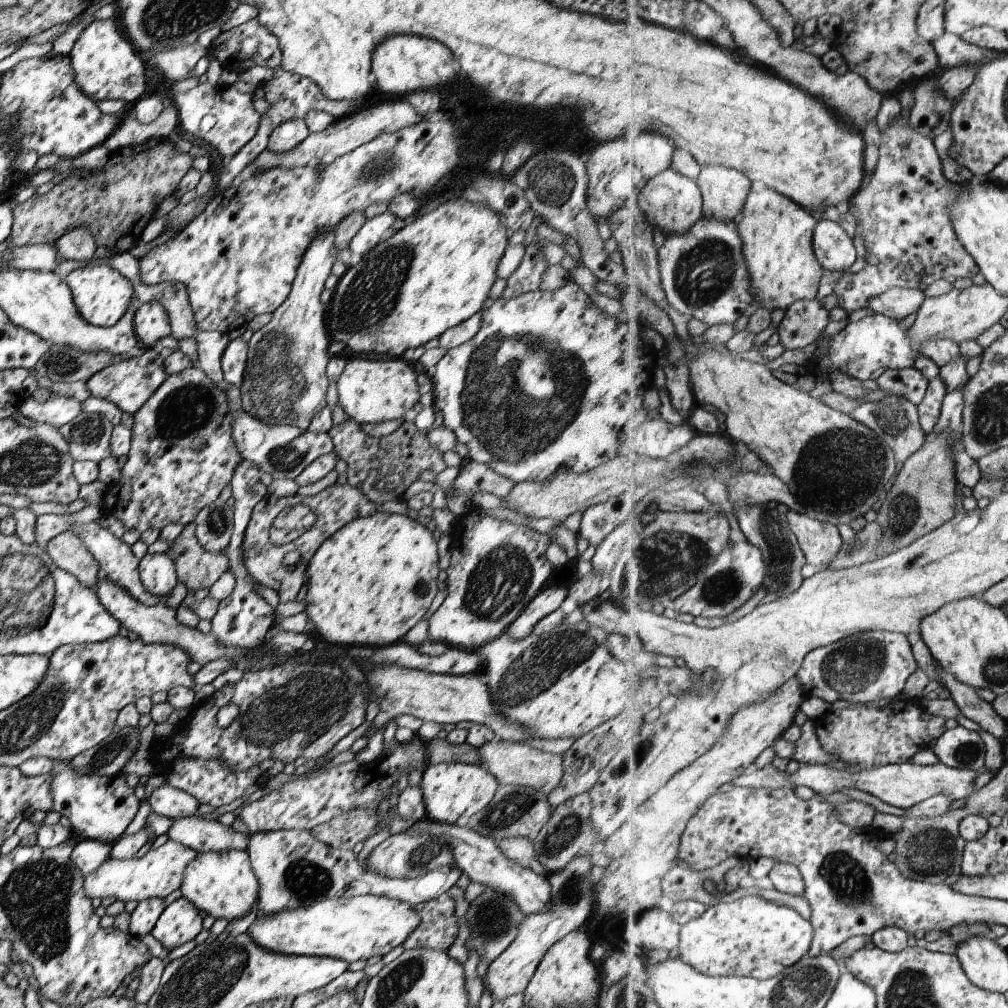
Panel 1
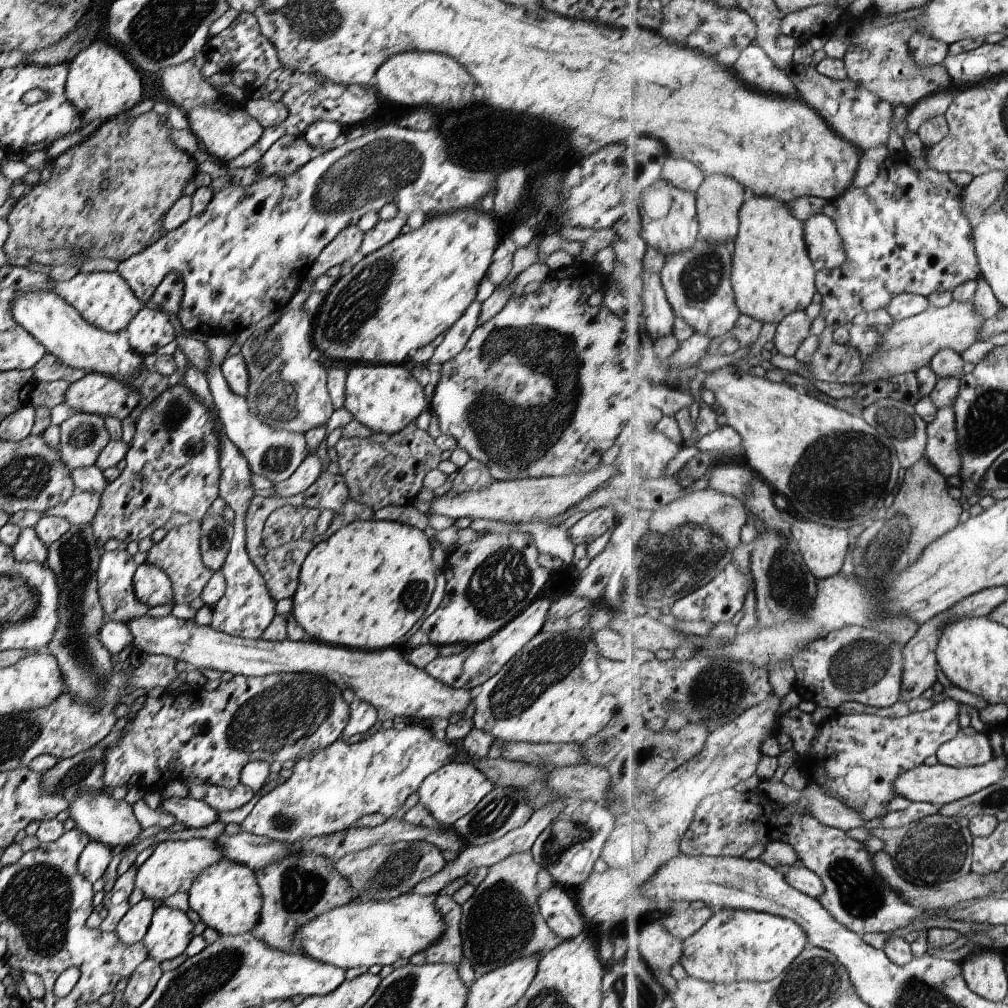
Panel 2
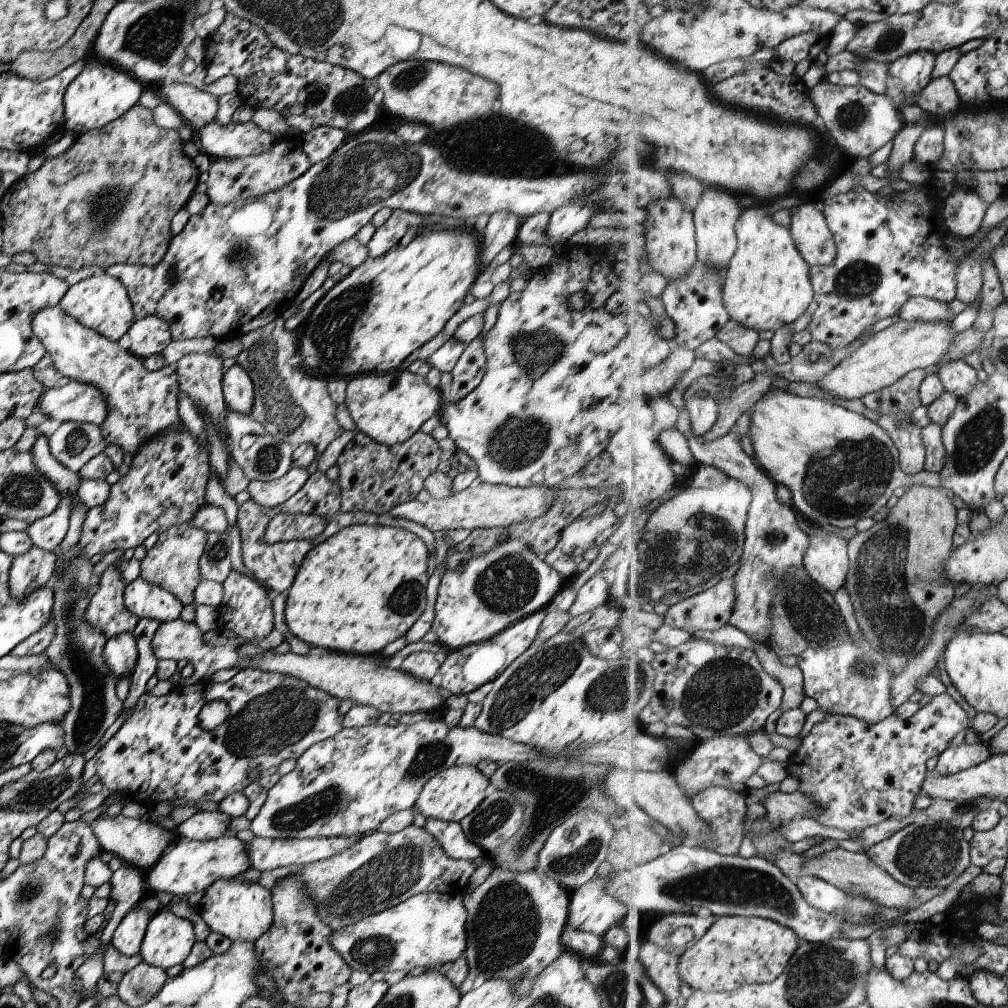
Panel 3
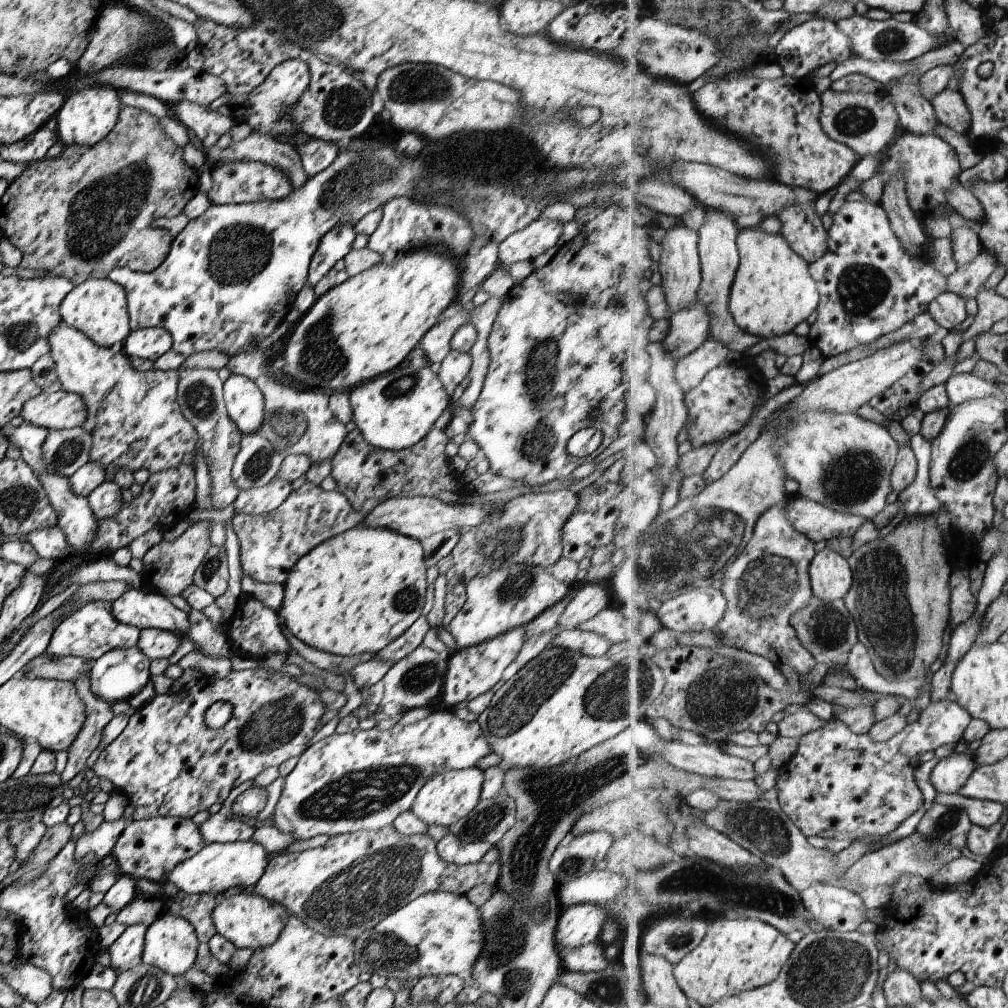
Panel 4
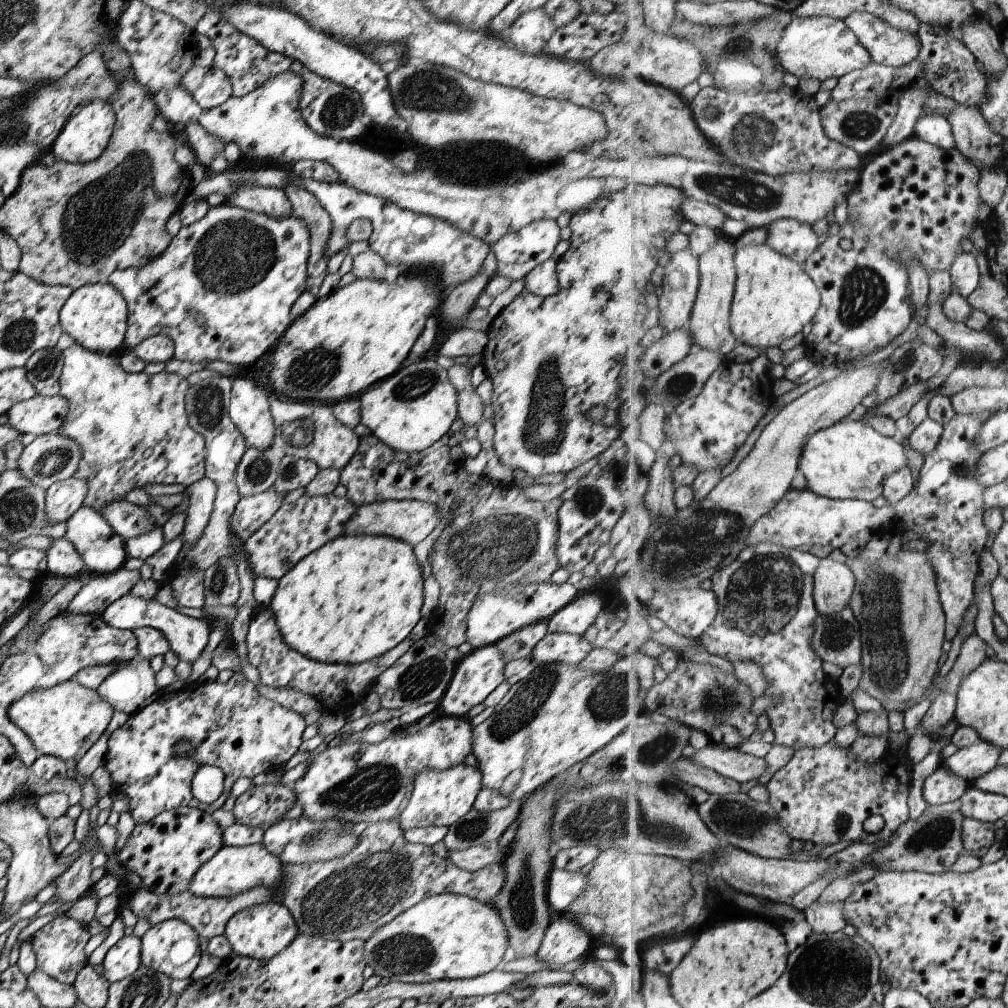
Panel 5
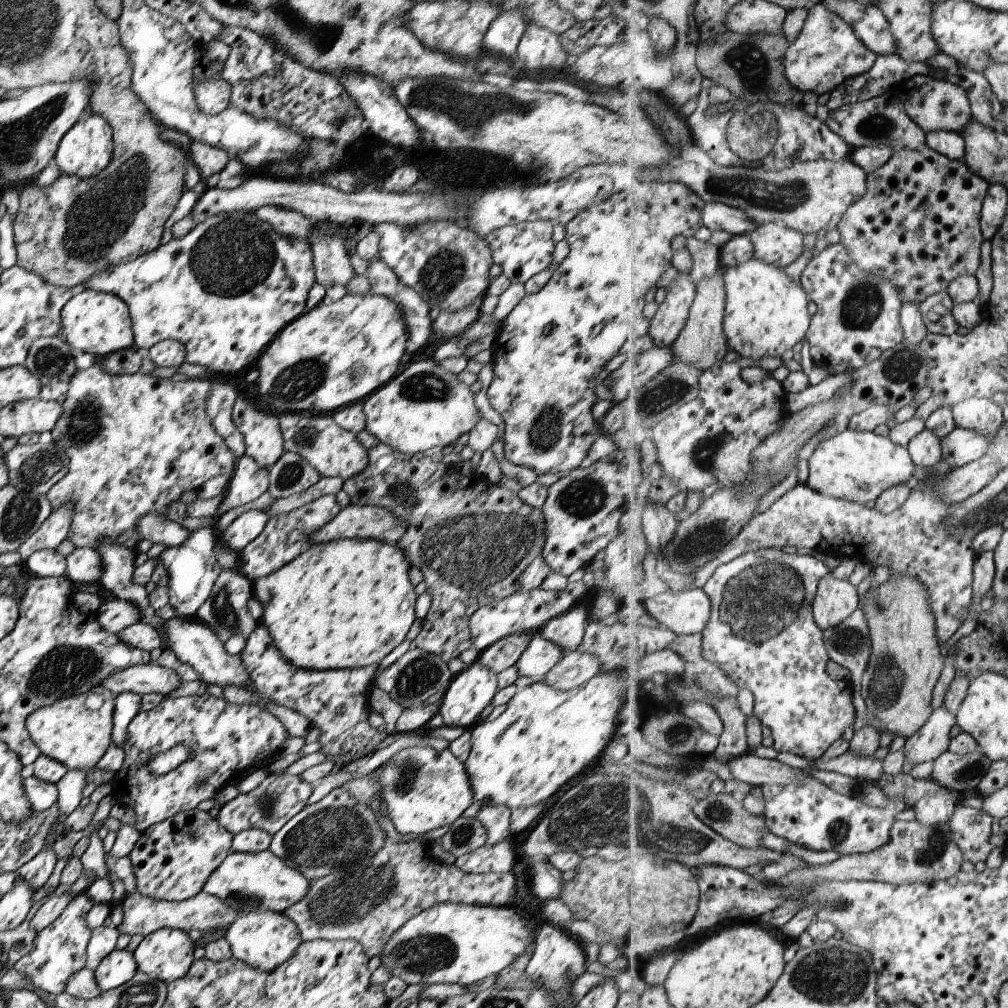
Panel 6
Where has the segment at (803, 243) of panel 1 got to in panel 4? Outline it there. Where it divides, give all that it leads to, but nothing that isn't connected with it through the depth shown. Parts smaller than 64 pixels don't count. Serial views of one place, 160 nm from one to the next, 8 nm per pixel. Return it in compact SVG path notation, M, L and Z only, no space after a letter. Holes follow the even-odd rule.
M761 227L743 229L738 236L740 265L730 296L730 311L737 324L748 333L759 338L770 339L793 332L801 322L805 322L820 305L818 282L806 261L781 234L769 234Z

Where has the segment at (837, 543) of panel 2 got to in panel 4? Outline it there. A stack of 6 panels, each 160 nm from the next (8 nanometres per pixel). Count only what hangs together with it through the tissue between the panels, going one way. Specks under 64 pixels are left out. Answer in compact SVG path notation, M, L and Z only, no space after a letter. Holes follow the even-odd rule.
M824 548L812 560L810 579L814 596L829 602L843 600L851 590L854 570L847 558L838 552Z

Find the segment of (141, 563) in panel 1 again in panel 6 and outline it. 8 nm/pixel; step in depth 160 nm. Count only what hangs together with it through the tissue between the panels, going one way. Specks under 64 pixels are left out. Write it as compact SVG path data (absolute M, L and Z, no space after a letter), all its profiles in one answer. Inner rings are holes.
M121 599L103 602L96 612L96 620L107 633L117 634L121 629L136 623L139 618L138 610ZM171 617L164 624L167 648L173 651L177 660L187 663L198 675L198 679L210 685L225 687L239 687L245 689L251 682L244 664L241 662L239 653L229 654L225 651L223 643L202 622L195 618L181 619Z

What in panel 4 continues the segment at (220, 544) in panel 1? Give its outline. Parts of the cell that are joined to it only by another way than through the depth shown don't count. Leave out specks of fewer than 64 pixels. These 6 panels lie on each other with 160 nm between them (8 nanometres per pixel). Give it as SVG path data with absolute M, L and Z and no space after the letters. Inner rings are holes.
M211 545L192 576L192 583L208 592L214 599L227 588L227 555L223 547Z

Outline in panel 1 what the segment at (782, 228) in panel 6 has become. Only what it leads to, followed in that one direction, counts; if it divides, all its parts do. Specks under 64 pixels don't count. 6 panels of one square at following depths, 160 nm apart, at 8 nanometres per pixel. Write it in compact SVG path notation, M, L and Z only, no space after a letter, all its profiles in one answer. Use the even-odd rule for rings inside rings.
M819 219L814 230L814 251L823 268L831 272L849 270L857 260L857 248L837 222Z

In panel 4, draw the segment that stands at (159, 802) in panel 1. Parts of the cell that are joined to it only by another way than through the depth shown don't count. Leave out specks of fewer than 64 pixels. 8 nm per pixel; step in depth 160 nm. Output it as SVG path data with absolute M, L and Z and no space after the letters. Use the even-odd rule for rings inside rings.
M247 780L247 782L239 784L239 786L235 786L229 792L229 796L221 803L220 810L199 825L199 832L203 837L204 844L248 841L251 838L255 828L232 818L231 808L234 799L247 788L253 787L252 783L253 780Z

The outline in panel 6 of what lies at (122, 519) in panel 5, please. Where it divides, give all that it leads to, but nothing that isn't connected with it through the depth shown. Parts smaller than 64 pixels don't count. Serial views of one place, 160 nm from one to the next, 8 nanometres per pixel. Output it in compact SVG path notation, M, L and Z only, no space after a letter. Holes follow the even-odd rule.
M155 514L142 516L138 520L136 531L141 539L150 540L152 544L163 544L165 547L178 547L190 535L182 525Z

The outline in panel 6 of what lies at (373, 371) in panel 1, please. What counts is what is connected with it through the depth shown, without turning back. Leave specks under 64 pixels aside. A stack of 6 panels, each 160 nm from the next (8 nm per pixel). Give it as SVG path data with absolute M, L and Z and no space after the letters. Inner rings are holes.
M431 358L409 363L400 374L391 377L389 382L361 401L365 417L364 429L376 436L380 443L407 454L422 453L431 447L441 447L446 451L455 444L455 440L461 434L467 434L480 420L469 386L461 382L453 373L443 370Z

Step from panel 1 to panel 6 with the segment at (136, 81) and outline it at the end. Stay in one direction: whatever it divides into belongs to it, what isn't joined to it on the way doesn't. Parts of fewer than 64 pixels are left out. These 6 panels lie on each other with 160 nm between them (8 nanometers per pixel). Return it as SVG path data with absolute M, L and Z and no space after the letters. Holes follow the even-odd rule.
M88 111L81 120L77 121L58 142L53 164L57 165L59 172L78 179L88 179L99 174L110 161L112 153L112 130L111 127L99 115Z

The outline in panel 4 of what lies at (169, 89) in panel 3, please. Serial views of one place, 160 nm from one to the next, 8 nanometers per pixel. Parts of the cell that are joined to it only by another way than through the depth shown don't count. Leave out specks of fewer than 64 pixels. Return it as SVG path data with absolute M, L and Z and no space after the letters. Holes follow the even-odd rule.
M187 101L173 105L178 121L201 142L203 153L215 145L232 124L231 118L217 113L216 110L209 111L208 106L197 106Z

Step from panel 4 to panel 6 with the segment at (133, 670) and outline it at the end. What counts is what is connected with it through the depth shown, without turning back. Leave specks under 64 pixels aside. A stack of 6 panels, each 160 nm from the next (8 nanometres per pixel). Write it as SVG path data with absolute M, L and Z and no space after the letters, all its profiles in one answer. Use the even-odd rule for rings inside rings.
M119 693L114 697L111 740L122 747L126 742L127 725L139 712L140 696L133 693Z

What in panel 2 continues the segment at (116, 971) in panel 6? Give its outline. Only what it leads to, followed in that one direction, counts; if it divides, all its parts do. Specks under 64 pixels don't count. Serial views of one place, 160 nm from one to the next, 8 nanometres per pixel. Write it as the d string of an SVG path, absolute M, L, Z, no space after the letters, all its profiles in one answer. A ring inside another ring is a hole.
M145 898L129 907L113 930L123 944L132 945L143 938L149 926L153 908L155 908L153 901Z

